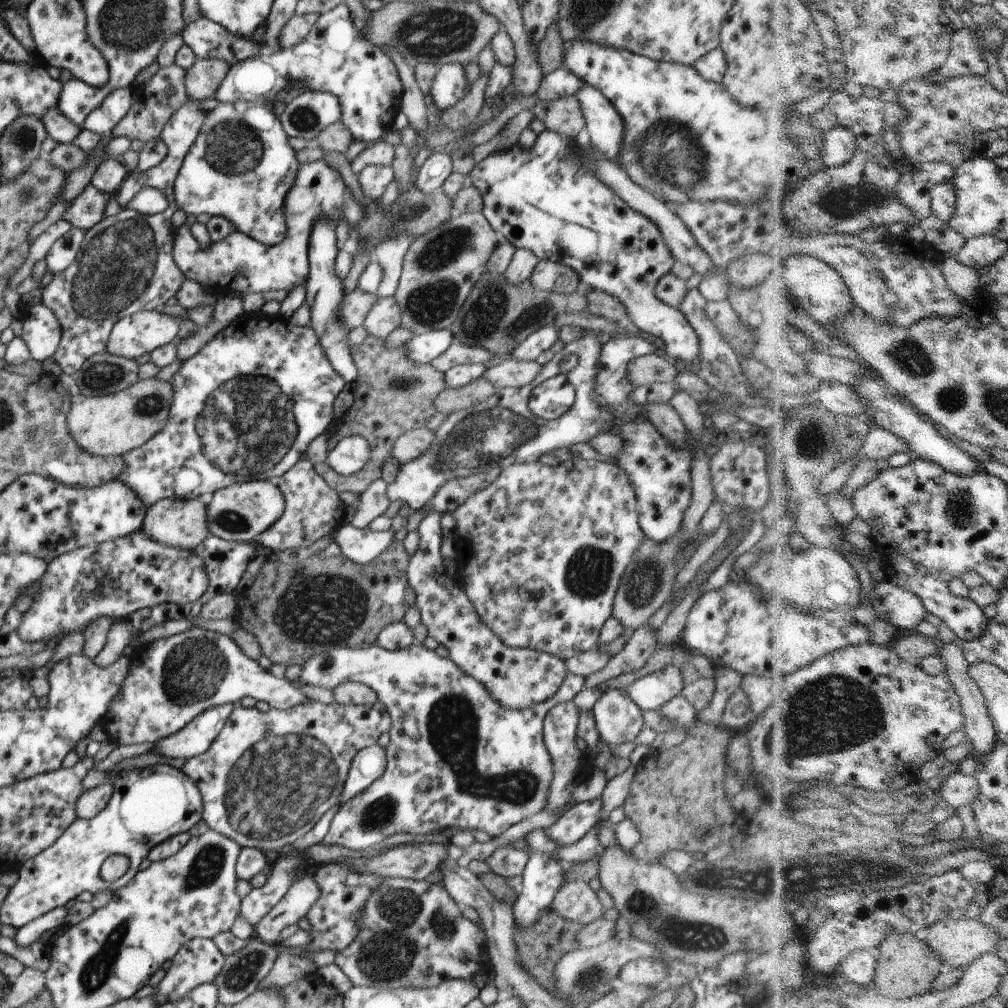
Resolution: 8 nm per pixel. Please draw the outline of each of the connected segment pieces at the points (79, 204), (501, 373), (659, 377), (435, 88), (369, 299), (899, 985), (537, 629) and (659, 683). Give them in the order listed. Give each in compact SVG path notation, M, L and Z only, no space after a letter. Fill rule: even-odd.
M90 183L78 198L69 203L68 211L63 218L70 222L72 227L86 232L105 217L110 199L110 193L98 190Z
M510 356L502 364L486 368L482 377L497 390L505 387L519 388L530 384L542 368L536 361L516 360Z
M661 351L634 358L628 364L628 380L637 387L655 382L675 384L679 372L680 369L671 364Z
M459 63L446 64L432 82L432 101L440 111L447 110L457 104L469 91L470 84L466 80L465 68Z
M357 287L351 294L346 294L342 304L338 306L340 312L340 322L346 330L352 331L354 328L363 327L364 320L377 300L376 294L368 294Z
M892 934L879 949L878 958L875 984L880 994L898 999L910 999L931 993L944 966L942 956L928 942L918 940L912 934Z
M574 457L558 466L546 466L540 461L513 463L512 466L504 467L502 474L488 488L476 492L451 514L456 520L454 534L458 534L458 538L460 538L460 542L456 544L458 552L460 552L456 563L458 564L458 574L462 578L463 590L468 594L470 602L474 602L476 612L480 614L480 620L484 624L488 624L492 628L492 632L506 646L545 651L559 657L562 661L579 656L582 652L598 646L602 626L606 624L608 618L613 617L614 600L620 580L634 562L640 542L644 542L645 537L638 521L640 514L637 493L628 474L624 472L624 468L620 468L614 462L597 459L582 460Z
M668 666L635 680L624 692L642 711L658 711L672 698L681 695L684 688L681 670Z

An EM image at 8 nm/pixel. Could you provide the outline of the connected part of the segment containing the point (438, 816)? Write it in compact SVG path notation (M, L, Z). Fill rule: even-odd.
M419 642L408 646L408 649L402 649L400 651L384 650L384 648L381 648L377 644L359 648L332 646L329 647L328 650L320 652L320 654L314 654L312 658L308 658L301 666L302 672L298 680L304 685L321 687L328 690L334 690L336 686L350 681L367 685L376 692L377 698L386 706L391 717L389 731L390 744L388 744L385 749L388 764L386 764L384 774L375 782L372 782L366 790L362 790L360 794L356 794L354 798L350 798L346 804L340 807L330 824L328 834L326 834L326 837L321 841L322 845L342 846L355 851L364 851L370 846L380 844L380 842L384 843L384 840L388 838L388 836L398 833L410 833L414 834L414 836L430 835L435 834L435 832L442 833L443 830L454 828L462 832L470 832L473 835L483 831L492 837L496 837L502 835L511 826L544 810L546 806L548 806L550 784L552 784L552 778L554 778L554 762L552 762L552 756L550 756L550 752L546 750L546 744L544 744L543 723L546 714L554 706L564 701L573 701L573 699L586 688L586 677L569 673L564 682L562 682L560 689L551 698L548 698L548 700L544 700L544 702L540 702L540 704L532 704L532 706L528 706L528 708L512 708L512 710L510 710L510 708L502 708L502 704L496 702L496 700L492 698L492 694L488 694L486 684L478 682L478 680L472 678L472 676L468 676L468 674L466 674L464 670L460 670L460 666L456 666L449 657L442 658L436 654L434 650L428 650L428 648Z

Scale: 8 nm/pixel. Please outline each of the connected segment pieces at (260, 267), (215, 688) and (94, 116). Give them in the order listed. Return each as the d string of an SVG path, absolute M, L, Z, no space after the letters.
M324 159L300 164L296 182L284 198L287 232L283 242L268 247L243 232L233 230L226 238L204 248L193 237L191 227L182 225L175 236L173 257L186 279L197 282L208 294L217 298L235 292L240 298L250 292L290 292L294 286L307 283L309 278L308 240L316 220L328 218L336 225L340 220L346 220L352 228L364 218L367 210L358 203L340 174L330 168Z
M192 627L170 638L136 646L131 650L130 659L128 676L121 685L120 692L108 704L101 723L109 740L117 747L156 743L182 730L204 710L220 704L234 704L243 698L252 697L257 701L264 701L277 710L290 710L304 702L312 702L285 677L276 678L256 660L248 658L232 638L205 630L203 627Z
M129 87L114 90L90 112L82 128L105 136L128 114L133 101Z

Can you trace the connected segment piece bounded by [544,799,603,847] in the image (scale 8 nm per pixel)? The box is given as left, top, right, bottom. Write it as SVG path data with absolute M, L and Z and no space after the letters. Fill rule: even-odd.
M598 799L576 804L544 832L556 839L560 847L574 845L597 824L601 810L602 800Z

